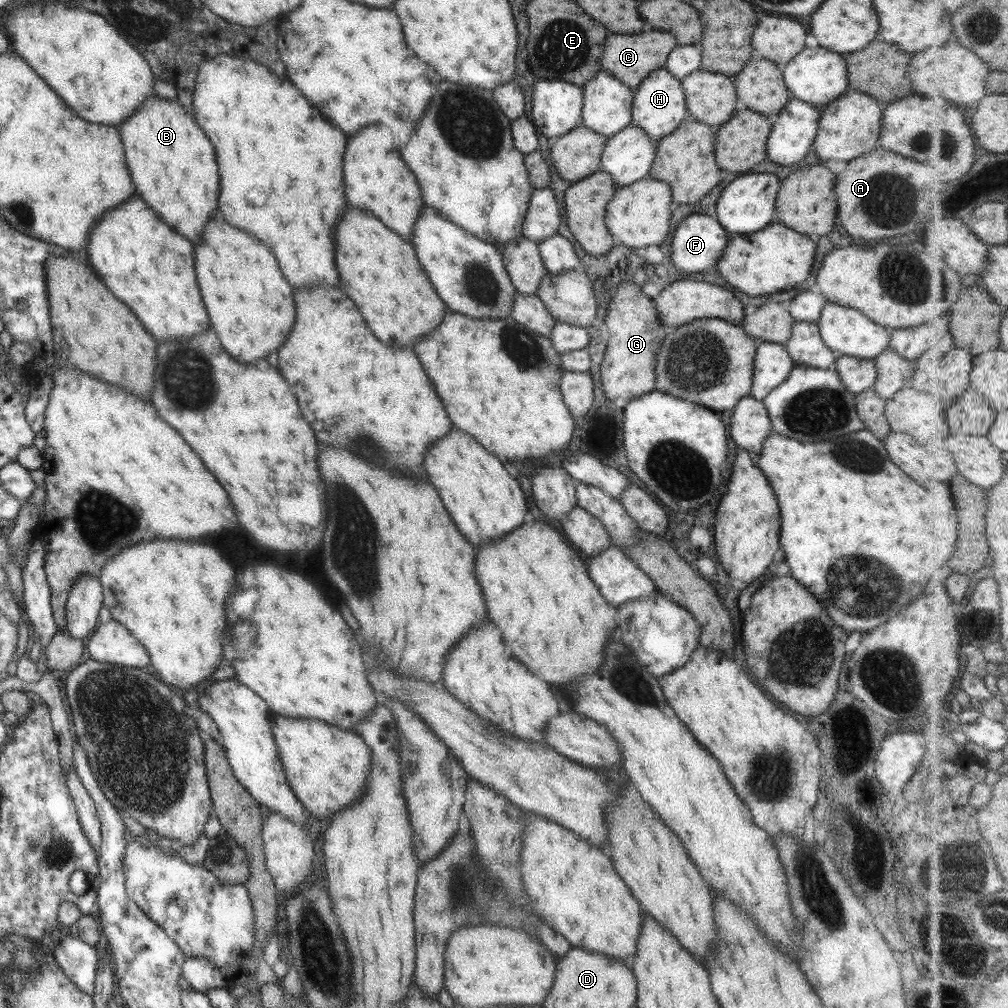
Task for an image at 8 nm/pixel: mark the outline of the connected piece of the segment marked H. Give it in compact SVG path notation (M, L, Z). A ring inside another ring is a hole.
M667 69L653 70L633 90L630 124L641 128L655 142L667 136L688 119L681 83Z

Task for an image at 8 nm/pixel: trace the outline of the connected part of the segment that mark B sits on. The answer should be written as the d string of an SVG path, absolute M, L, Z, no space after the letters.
M155 93L145 98L139 104L139 108L131 116L127 116L117 129L135 196L141 198L159 216L159 220L167 224L171 230L175 230L177 234L183 234L183 238L193 242L193 245L201 241L199 234L203 232L203 226L211 218L213 210L217 209L217 194L219 194L219 175L215 154L207 135L177 100L163 100Z

